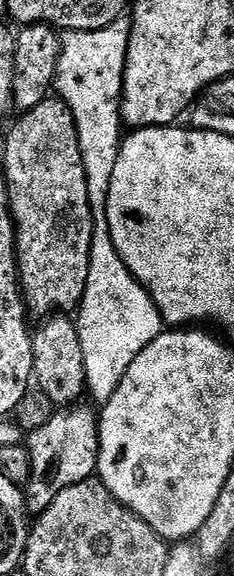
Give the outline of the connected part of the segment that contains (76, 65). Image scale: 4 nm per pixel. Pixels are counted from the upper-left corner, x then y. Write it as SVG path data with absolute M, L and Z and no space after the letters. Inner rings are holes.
M127 16L119 17L113 25L107 25L105 29L94 31L65 32L62 37L60 47L60 58L58 59L58 71L56 72L55 92L61 101L64 101L74 115L74 123L78 127L78 135L80 136L80 150L82 151L82 163L86 167L86 183L88 184L88 194L90 195L90 211L92 212L92 242L90 243L90 275L86 279L86 291L84 298L80 300L80 307L75 314L76 330L78 331L78 339L82 339L82 355L86 363L86 386L87 396L93 397L97 401L97 406L104 406L110 399L110 395L114 395L114 391L118 391L118 383L122 383L122 375L126 375L126 371L130 367L130 363L134 363L138 359L138 355L142 355L150 347L150 343L154 343L154 339L158 339L160 334L165 332L166 326L164 320L160 318L158 307L152 301L144 286L137 281L136 277L128 268L126 263L118 255L118 251L112 242L110 235L110 227L108 226L108 179L114 175L114 163L118 163L118 155L122 144L122 118L120 115L120 99L124 95L124 68L126 67L126 55L128 54L128 40L130 39L130 31L132 30L132 22Z

